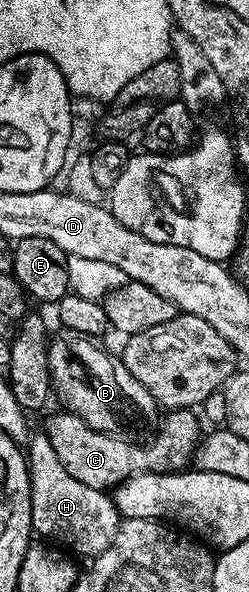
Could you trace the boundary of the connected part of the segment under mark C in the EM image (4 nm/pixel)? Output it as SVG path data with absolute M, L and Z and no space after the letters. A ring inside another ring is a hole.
M60 409L57 415L50 416L42 431L47 435L50 445L54 445L54 453L58 461L62 461L70 477L82 481L82 485L90 485L90 489L104 491L137 473L185 470L193 462L196 445L202 438L196 414L192 409L169 410L165 414L168 416L165 419L163 416L149 443L140 443L128 437L107 435L98 429L90 429L90 425L82 421L82 417L72 414L67 409Z

